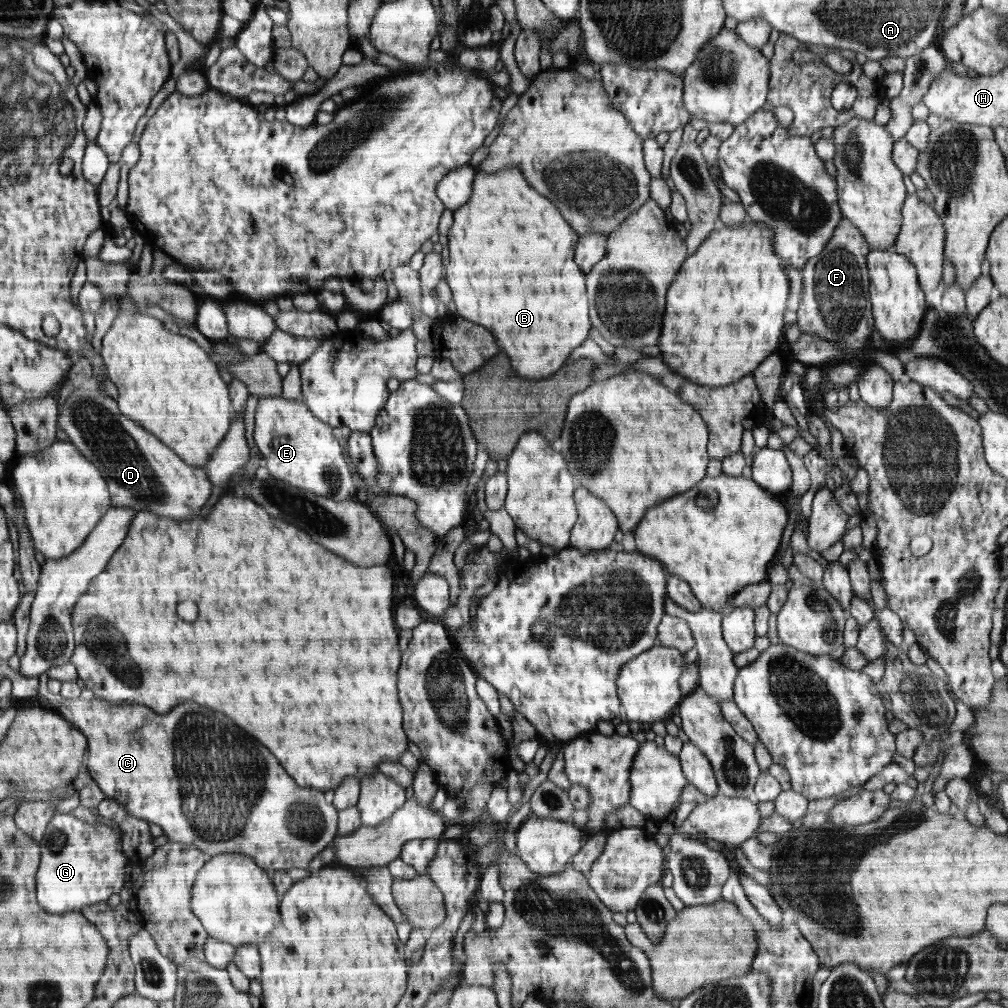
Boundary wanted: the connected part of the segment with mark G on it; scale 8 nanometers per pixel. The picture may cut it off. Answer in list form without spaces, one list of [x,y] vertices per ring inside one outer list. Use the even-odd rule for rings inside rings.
[[[70,813],[54,814],[50,819],[45,833],[40,840],[42,849],[42,863],[37,876],[38,901],[47,913],[62,915],[68,912],[80,911],[85,907],[92,907],[94,900],[105,902],[113,894],[120,894],[124,886],[124,868],[128,858],[122,854],[121,829],[103,824],[86,823]]]

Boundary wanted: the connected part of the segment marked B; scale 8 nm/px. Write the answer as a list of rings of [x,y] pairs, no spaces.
[[[516,165],[507,166],[503,171],[492,174],[477,169],[473,180],[471,197],[466,204],[453,211],[453,224],[448,231],[447,238],[449,240],[450,262],[446,266],[446,276],[444,279],[450,287],[451,298],[454,300],[454,304],[456,304],[457,314],[464,320],[472,320],[473,323],[488,328],[490,332],[496,332],[496,340],[500,340],[500,346],[510,356],[510,360],[512,362],[520,362],[520,364],[512,364],[513,371],[518,372],[520,376],[526,376],[526,378],[548,378],[552,375],[552,372],[558,372],[558,368],[562,368],[562,364],[570,356],[570,352],[574,348],[578,348],[589,337],[588,332],[590,332],[588,302],[586,302],[588,300],[586,298],[586,280],[584,280],[584,274],[580,272],[580,268],[574,262],[574,248],[578,244],[578,234],[562,218],[558,208],[548,198],[538,194],[524,180],[523,173],[520,172],[520,168],[516,168]]]

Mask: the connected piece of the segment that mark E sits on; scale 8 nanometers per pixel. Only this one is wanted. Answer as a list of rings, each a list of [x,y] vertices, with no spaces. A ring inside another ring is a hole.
[[[282,396],[260,398],[255,410],[252,438],[266,459],[266,468],[278,480],[283,480],[296,488],[310,491],[316,496],[324,496],[324,498],[340,502],[357,494],[354,482],[350,478],[350,472],[348,472],[348,466],[346,466],[346,462],[342,458],[342,446],[332,436],[332,426],[327,421],[322,421],[319,417],[316,417],[304,402],[284,399]]]

